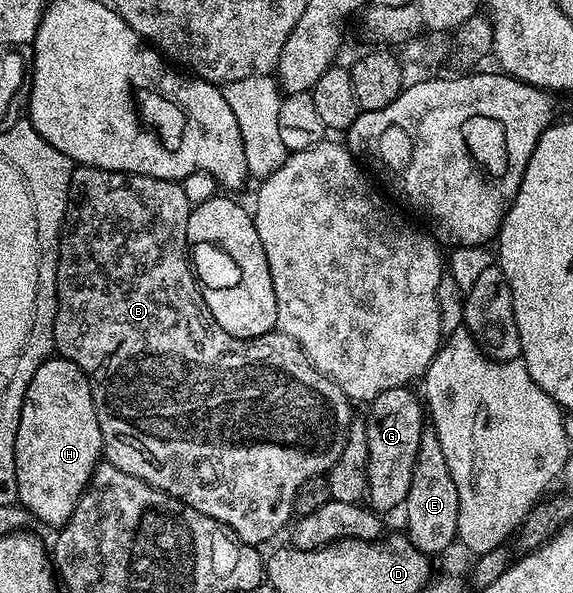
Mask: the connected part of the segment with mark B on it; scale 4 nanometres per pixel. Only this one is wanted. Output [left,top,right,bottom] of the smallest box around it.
[53,167,355,546]

